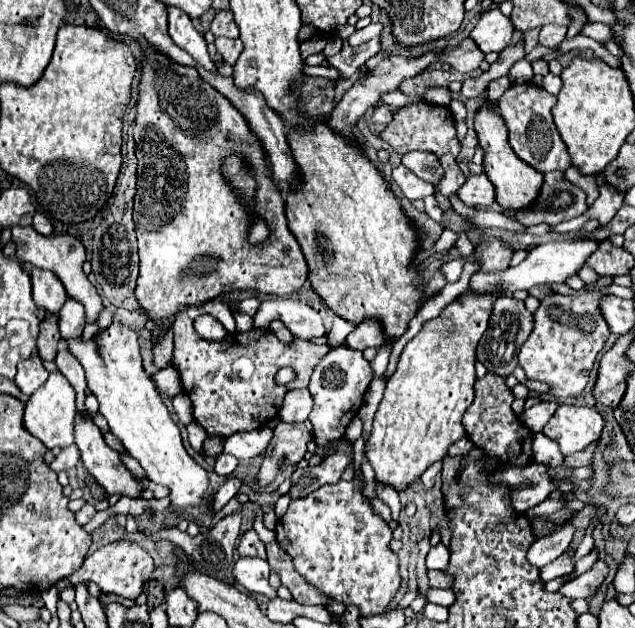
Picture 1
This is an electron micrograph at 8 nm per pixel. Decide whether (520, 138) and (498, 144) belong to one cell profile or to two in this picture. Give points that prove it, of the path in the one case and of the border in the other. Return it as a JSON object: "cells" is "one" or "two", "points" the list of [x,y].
{"cells":"two","points":[[496,103],[501,116],[505,119],[511,148],[514,148],[515,154],[523,162],[530,164],[530,167],[536,168],[544,175]]}

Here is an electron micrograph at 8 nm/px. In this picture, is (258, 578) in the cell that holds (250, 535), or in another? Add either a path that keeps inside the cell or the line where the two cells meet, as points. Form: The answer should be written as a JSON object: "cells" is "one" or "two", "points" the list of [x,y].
{"cells":"two","points":[[240,556],[258,556],[259,558],[266,559]]}

